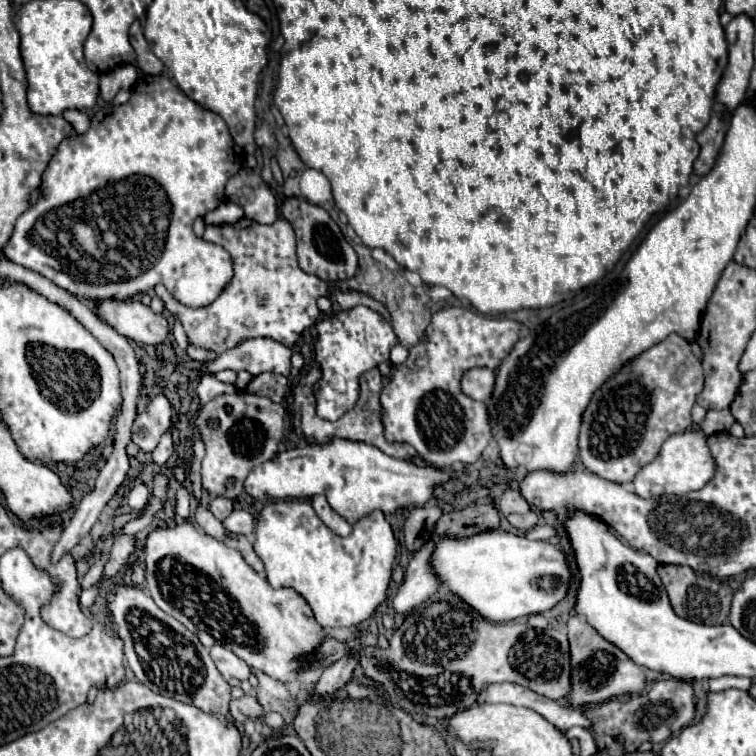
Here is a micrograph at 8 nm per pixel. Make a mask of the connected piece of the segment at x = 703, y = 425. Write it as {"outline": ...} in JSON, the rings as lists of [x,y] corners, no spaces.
{"outline":[[[708,410],[706,418],[698,426],[706,436],[712,436],[712,434],[718,434],[718,432],[726,432],[734,422],[736,420],[730,414],[730,410]]]}

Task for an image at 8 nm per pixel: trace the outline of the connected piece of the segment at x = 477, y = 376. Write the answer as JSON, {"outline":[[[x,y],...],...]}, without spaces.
{"outline":[[[472,368],[462,376],[462,390],[466,396],[488,402],[494,390],[494,374],[496,370],[490,368]]]}

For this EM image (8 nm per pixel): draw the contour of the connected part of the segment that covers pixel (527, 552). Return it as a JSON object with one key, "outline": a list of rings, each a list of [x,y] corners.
{"outline":[[[500,530],[472,538],[436,538],[432,568],[440,582],[492,622],[508,622],[554,608],[568,594],[572,578],[562,548]]]}

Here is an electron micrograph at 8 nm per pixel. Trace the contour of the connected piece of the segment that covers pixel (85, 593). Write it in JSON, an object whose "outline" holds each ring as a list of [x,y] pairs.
{"outline":[[[96,582],[94,586],[82,590],[82,592],[80,592],[80,606],[82,606],[84,610],[88,610],[88,608],[96,602],[98,594],[100,594],[100,582]]]}

